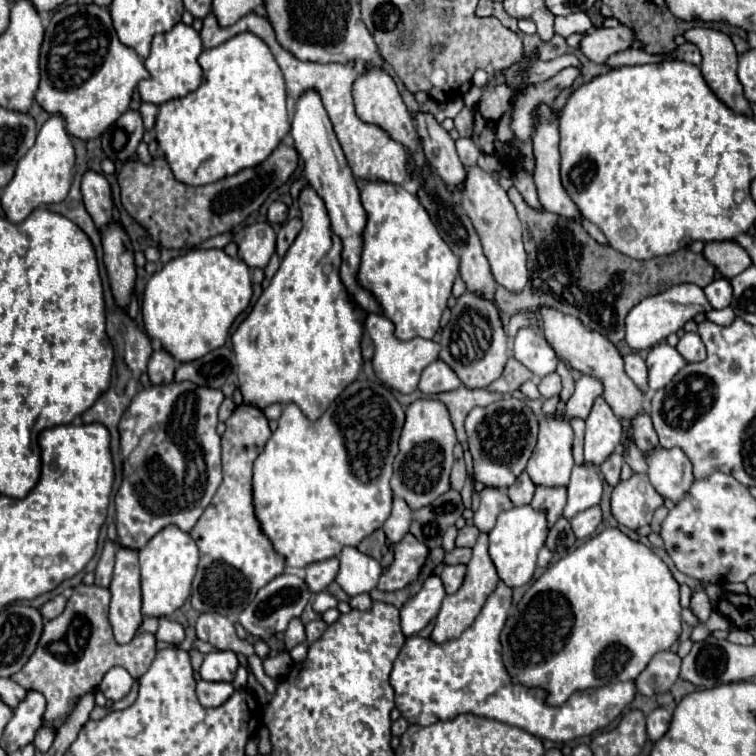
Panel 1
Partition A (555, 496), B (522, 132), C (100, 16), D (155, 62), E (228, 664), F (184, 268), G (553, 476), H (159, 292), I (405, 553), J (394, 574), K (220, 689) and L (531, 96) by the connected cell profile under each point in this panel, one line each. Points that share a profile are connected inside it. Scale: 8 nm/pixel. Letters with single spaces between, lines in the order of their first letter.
A
B L
C
D
E
F H
G
I J
K

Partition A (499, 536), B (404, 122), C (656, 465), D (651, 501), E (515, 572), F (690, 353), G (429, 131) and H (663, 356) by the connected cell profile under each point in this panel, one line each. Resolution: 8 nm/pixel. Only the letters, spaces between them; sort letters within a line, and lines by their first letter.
A E
B
C
D
F
G
H

